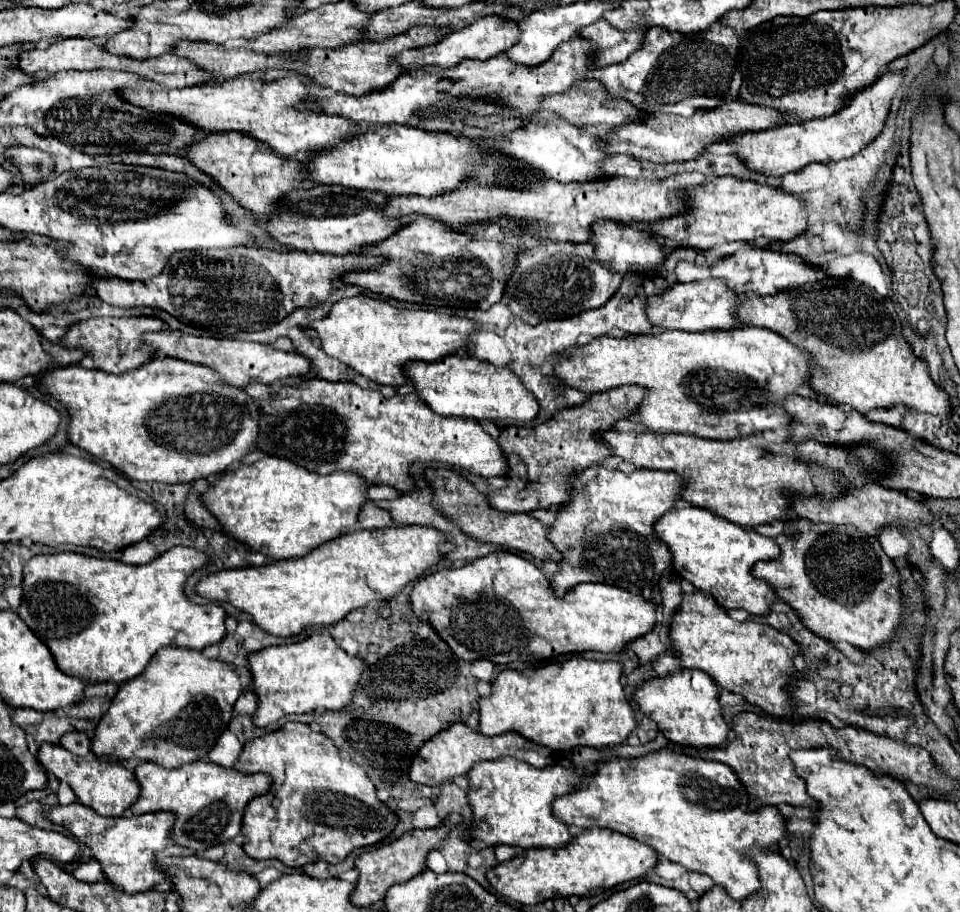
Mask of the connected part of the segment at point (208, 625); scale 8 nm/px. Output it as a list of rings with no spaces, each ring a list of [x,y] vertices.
[[[172,547],[140,567],[76,553],[36,555],[24,565],[24,595],[18,607],[18,615],[32,629],[32,633],[44,641],[62,673],[84,679],[88,683],[112,681],[120,685],[142,673],[152,655],[170,643],[176,647],[200,651],[206,645],[222,641],[226,633],[224,609],[218,605],[194,605],[182,593],[186,577],[190,577],[206,561],[208,553],[200,553],[198,549],[188,547]]]

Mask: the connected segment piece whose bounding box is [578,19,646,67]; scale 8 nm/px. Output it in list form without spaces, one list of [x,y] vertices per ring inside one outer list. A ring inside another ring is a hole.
[[[600,19],[592,25],[582,27],[578,37],[592,41],[596,67],[606,67],[610,63],[624,61],[628,55],[632,55],[636,49],[640,49],[644,33],[646,33],[646,29],[616,31],[612,25],[608,25],[604,19]]]

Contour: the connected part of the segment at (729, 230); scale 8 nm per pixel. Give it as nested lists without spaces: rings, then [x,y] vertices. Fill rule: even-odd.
[[[716,177],[700,187],[688,189],[684,211],[672,219],[650,223],[650,233],[684,243],[684,247],[706,251],[714,245],[732,241],[754,241],[766,237],[770,241],[790,241],[806,229],[806,211],[796,195],[784,195],[770,185],[740,181],[736,177]]]

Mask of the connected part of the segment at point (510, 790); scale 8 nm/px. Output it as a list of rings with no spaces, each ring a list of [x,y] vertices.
[[[512,757],[480,761],[468,771],[468,803],[474,813],[470,827],[470,845],[474,849],[484,849],[494,845],[512,845],[512,847],[564,847],[572,839],[568,827],[556,817],[552,817],[552,801],[564,793],[570,793],[580,785],[588,771],[576,773],[562,765],[550,765],[536,769],[524,761],[512,761]]]

